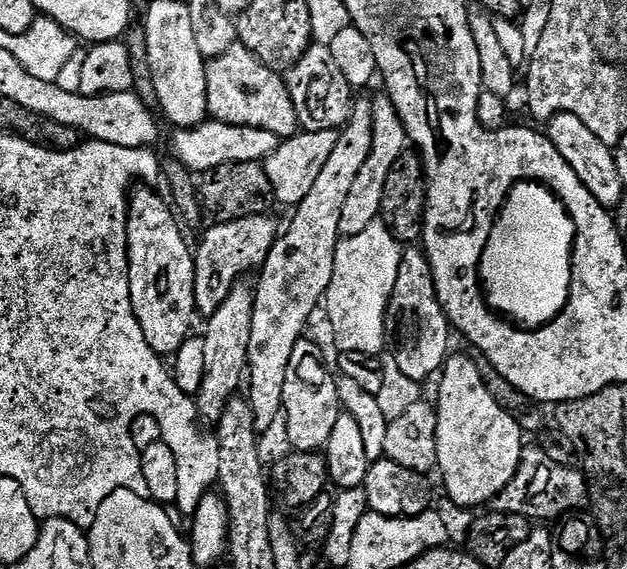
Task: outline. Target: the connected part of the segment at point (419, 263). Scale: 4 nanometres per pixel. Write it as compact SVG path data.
M416 248L416 250L404 249L403 259L397 272L397 284L393 284L393 292L387 302L387 342L394 353L401 372L408 379L427 378L430 374L435 376L440 373L444 359L449 354L447 330L449 331L447 313L444 312L443 306L439 302L433 272L426 253L419 248Z

